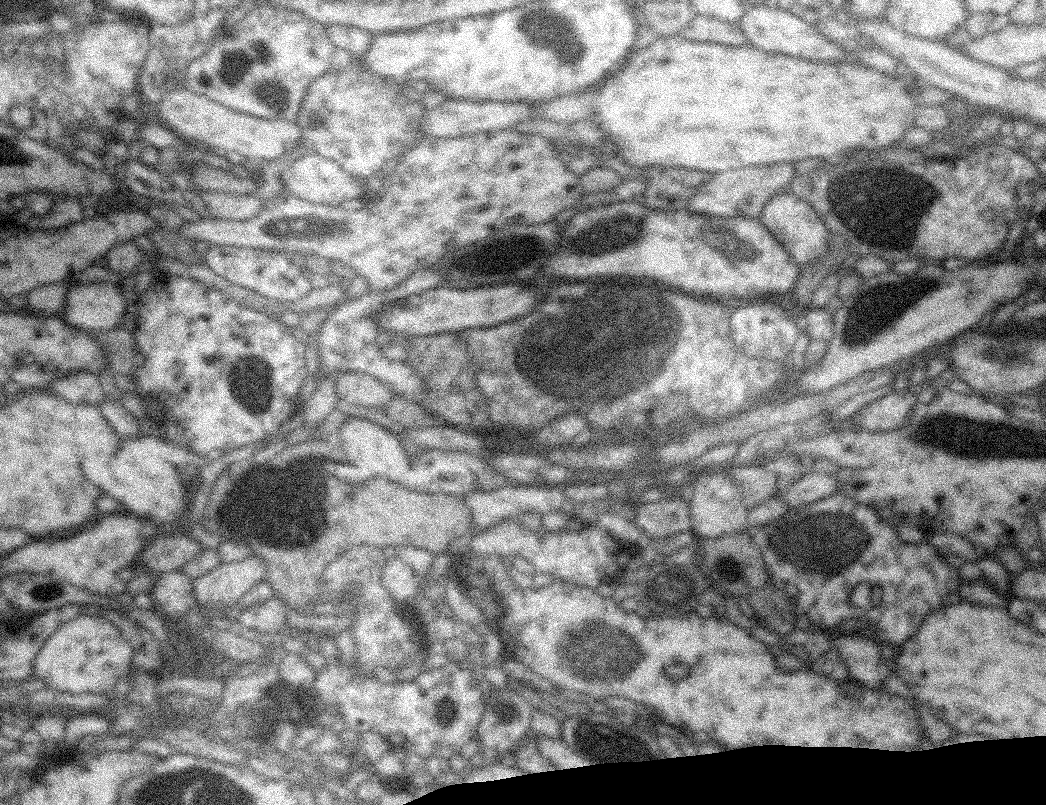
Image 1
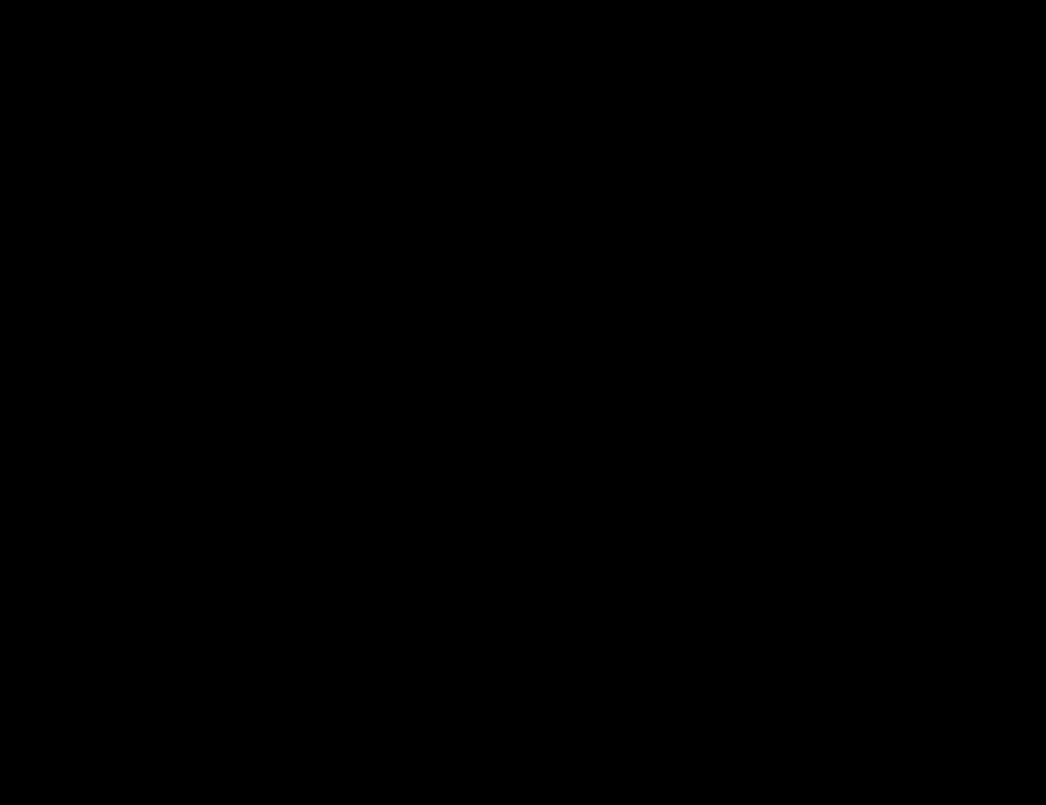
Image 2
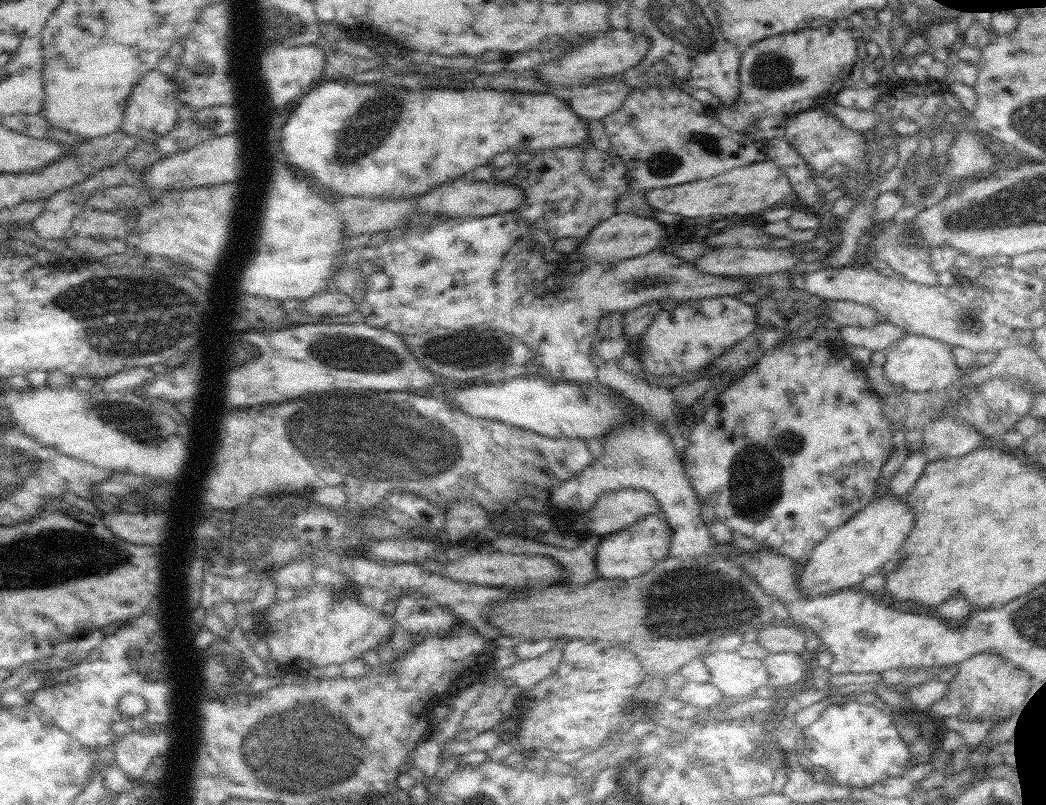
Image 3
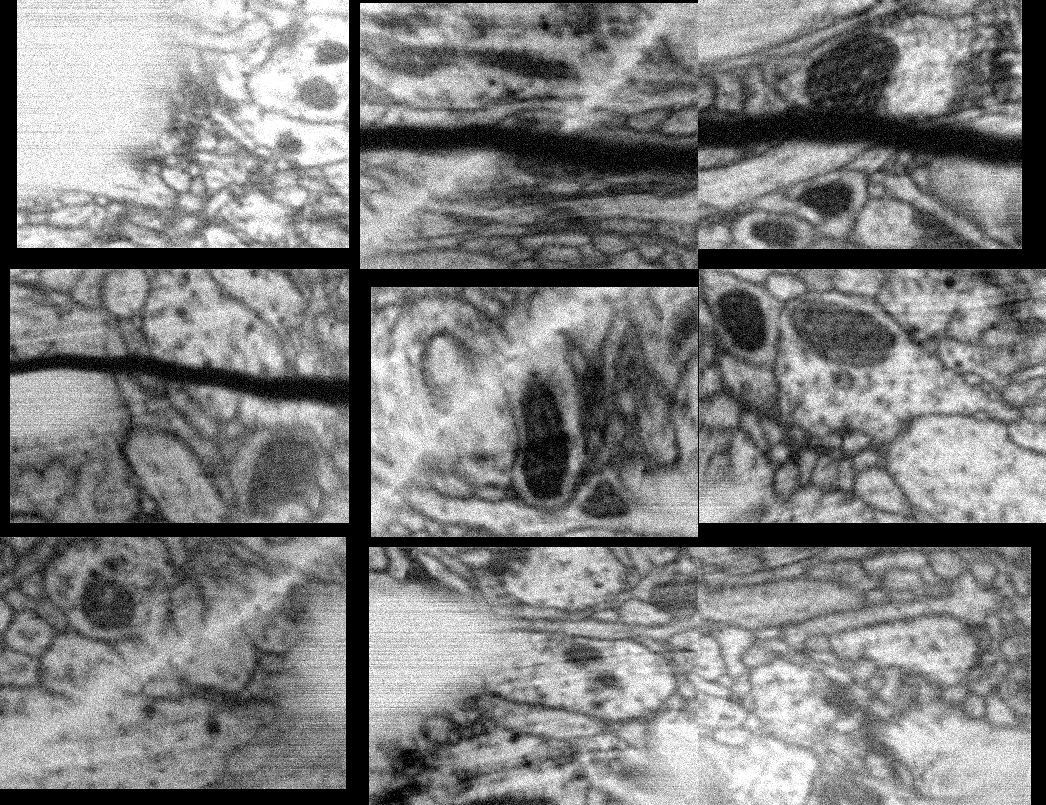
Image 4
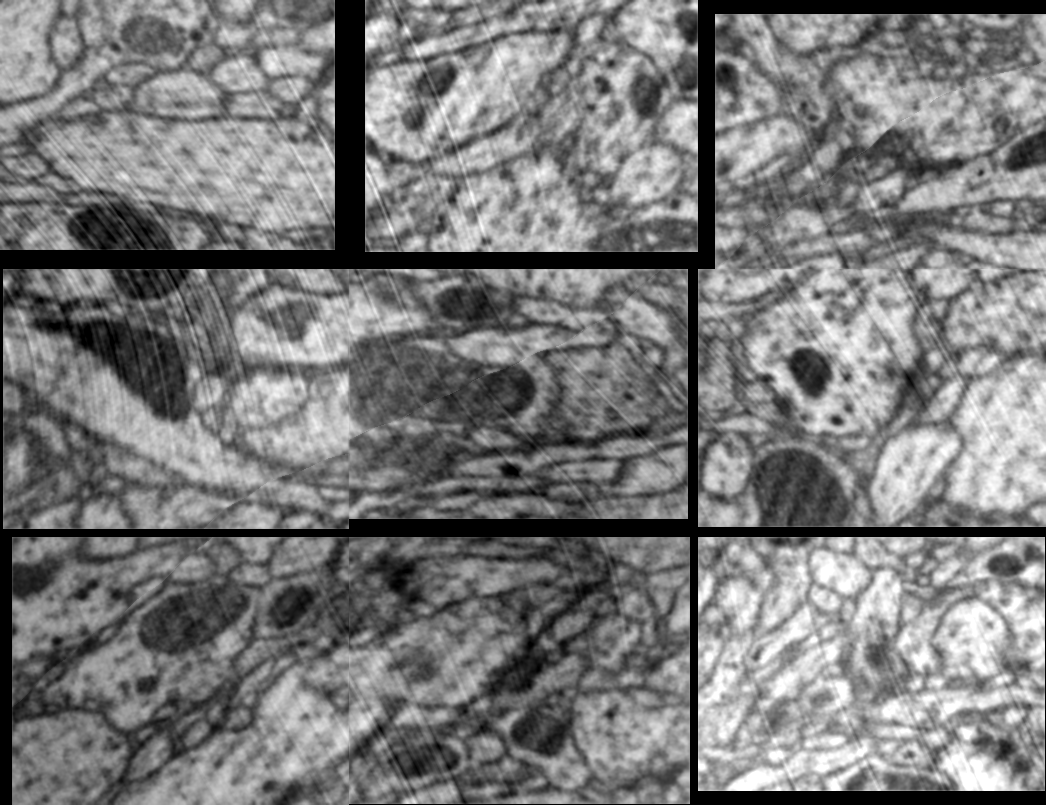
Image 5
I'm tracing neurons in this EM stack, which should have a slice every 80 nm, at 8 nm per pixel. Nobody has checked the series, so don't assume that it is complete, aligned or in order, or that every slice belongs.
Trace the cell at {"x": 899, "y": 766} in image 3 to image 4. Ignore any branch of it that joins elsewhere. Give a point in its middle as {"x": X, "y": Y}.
{"x": 448, "y": 367}

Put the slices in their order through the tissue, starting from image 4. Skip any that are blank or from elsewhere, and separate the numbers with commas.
4, 5, 1, 3

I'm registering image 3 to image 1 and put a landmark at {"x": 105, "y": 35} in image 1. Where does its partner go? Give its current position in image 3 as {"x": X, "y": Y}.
{"x": 830, "y": 123}

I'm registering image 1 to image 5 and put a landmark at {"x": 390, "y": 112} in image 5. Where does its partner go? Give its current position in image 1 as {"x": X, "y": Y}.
{"x": 598, "y": 37}

